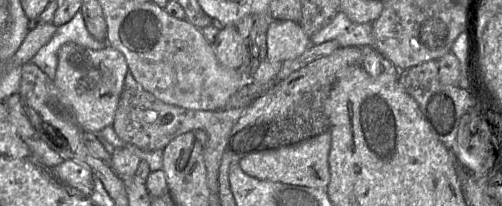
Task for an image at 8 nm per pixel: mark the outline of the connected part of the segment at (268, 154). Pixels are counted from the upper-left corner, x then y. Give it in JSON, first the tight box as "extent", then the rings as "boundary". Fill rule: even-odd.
{"extent":[238,131,331,190],"boundary":[[[326,131],[296,144],[248,154],[239,160],[238,165],[247,175],[259,180],[326,190],[330,182],[330,147],[331,134]]]}

